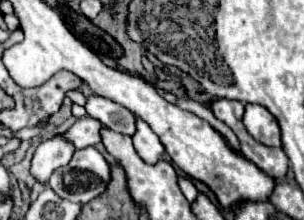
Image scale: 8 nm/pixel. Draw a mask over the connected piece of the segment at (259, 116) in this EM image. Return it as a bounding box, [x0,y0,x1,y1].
[244,104,282,146]

